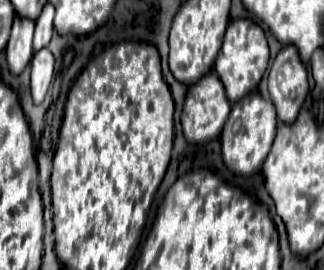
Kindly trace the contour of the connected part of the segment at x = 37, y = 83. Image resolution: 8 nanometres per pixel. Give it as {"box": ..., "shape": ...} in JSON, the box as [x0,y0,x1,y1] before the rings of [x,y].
{"box":[31,48,55,104],"shape":[[[47,48],[35,52],[31,60],[31,94],[35,104],[41,104],[49,90],[49,84],[53,80],[53,66],[55,66],[53,54]]]}

